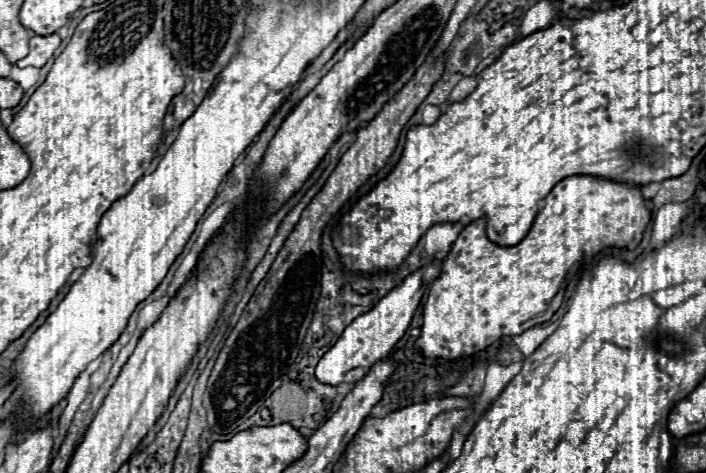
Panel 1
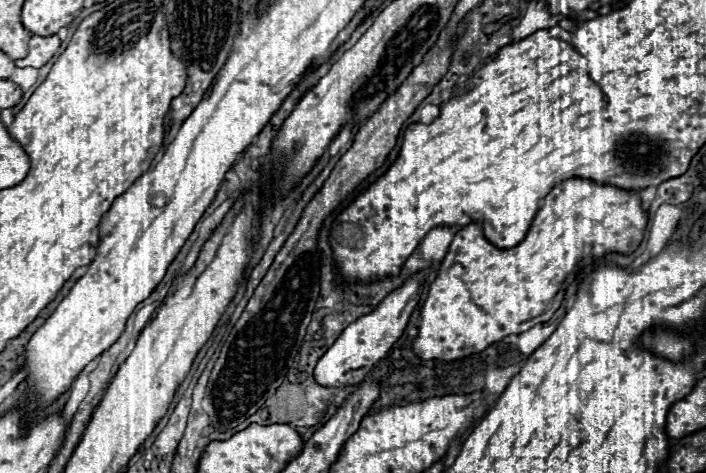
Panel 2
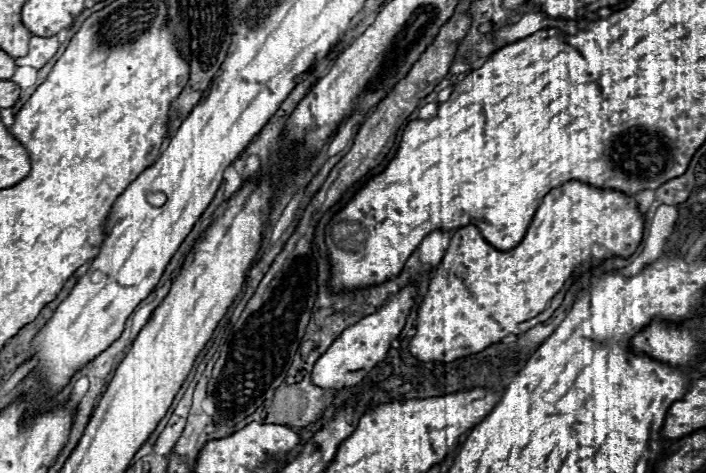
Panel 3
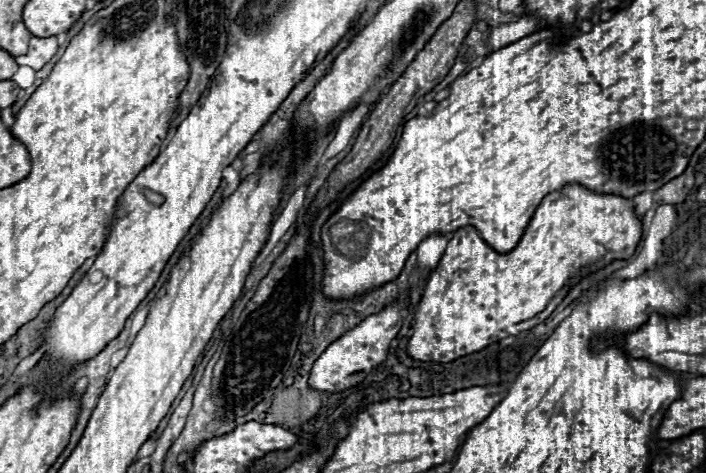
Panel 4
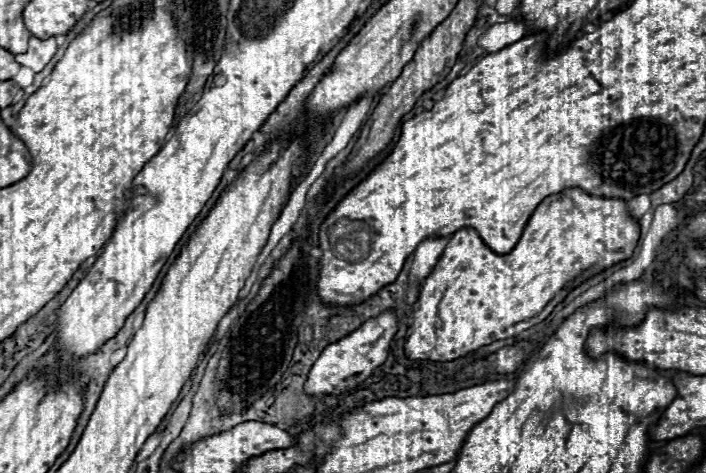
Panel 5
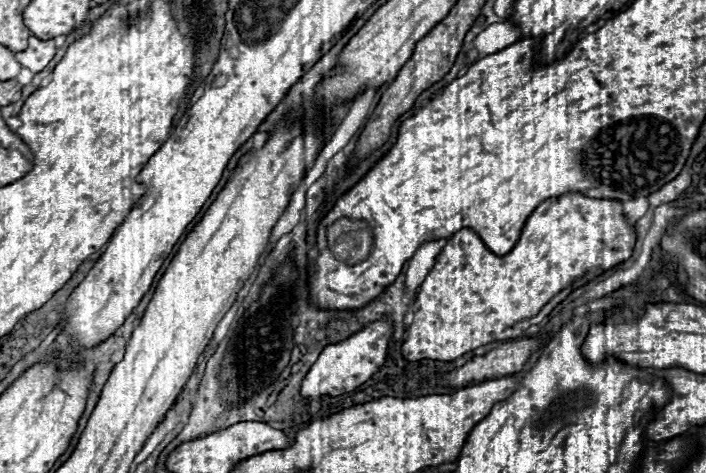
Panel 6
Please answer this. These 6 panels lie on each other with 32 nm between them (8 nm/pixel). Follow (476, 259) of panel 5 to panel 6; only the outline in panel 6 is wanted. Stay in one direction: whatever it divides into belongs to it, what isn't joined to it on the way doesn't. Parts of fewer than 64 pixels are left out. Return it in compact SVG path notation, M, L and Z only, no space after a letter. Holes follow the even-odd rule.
M566 192L562 196L544 200L530 214L528 222L524 224L522 236L512 248L512 252L504 256L492 254L474 230L462 228L442 248L434 268L420 286L416 302L412 304L414 322L408 326L408 338L402 346L402 354L406 360L412 362L424 358L450 362L480 346L502 341L506 328L536 316L542 310L542 306L550 302L550 298L554 298L574 280L582 278L584 272L598 266L602 266L602 270L608 270L628 260L632 256L634 244L636 244L636 230L634 224L626 220L622 202L588 198L580 192Z

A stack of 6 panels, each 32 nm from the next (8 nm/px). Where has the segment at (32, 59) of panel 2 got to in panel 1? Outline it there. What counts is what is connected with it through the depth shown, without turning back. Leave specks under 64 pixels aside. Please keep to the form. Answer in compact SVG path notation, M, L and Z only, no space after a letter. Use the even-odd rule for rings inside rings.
M50 34L50 36L34 36L30 38L30 54L22 60L16 62L18 68L26 68L26 66L36 66L42 68L48 58L54 54L54 50L60 46L60 36L58 34Z

